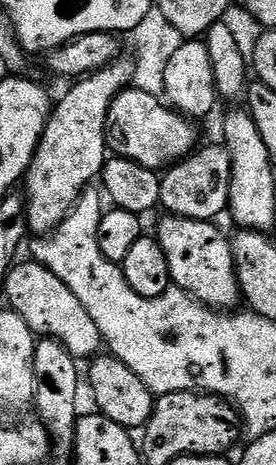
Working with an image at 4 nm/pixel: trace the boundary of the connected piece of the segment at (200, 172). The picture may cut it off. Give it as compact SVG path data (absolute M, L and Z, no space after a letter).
M217 145L195 149L189 158L175 162L161 175L161 209L180 218L199 218L202 222L227 213L230 205L230 157L225 145Z

